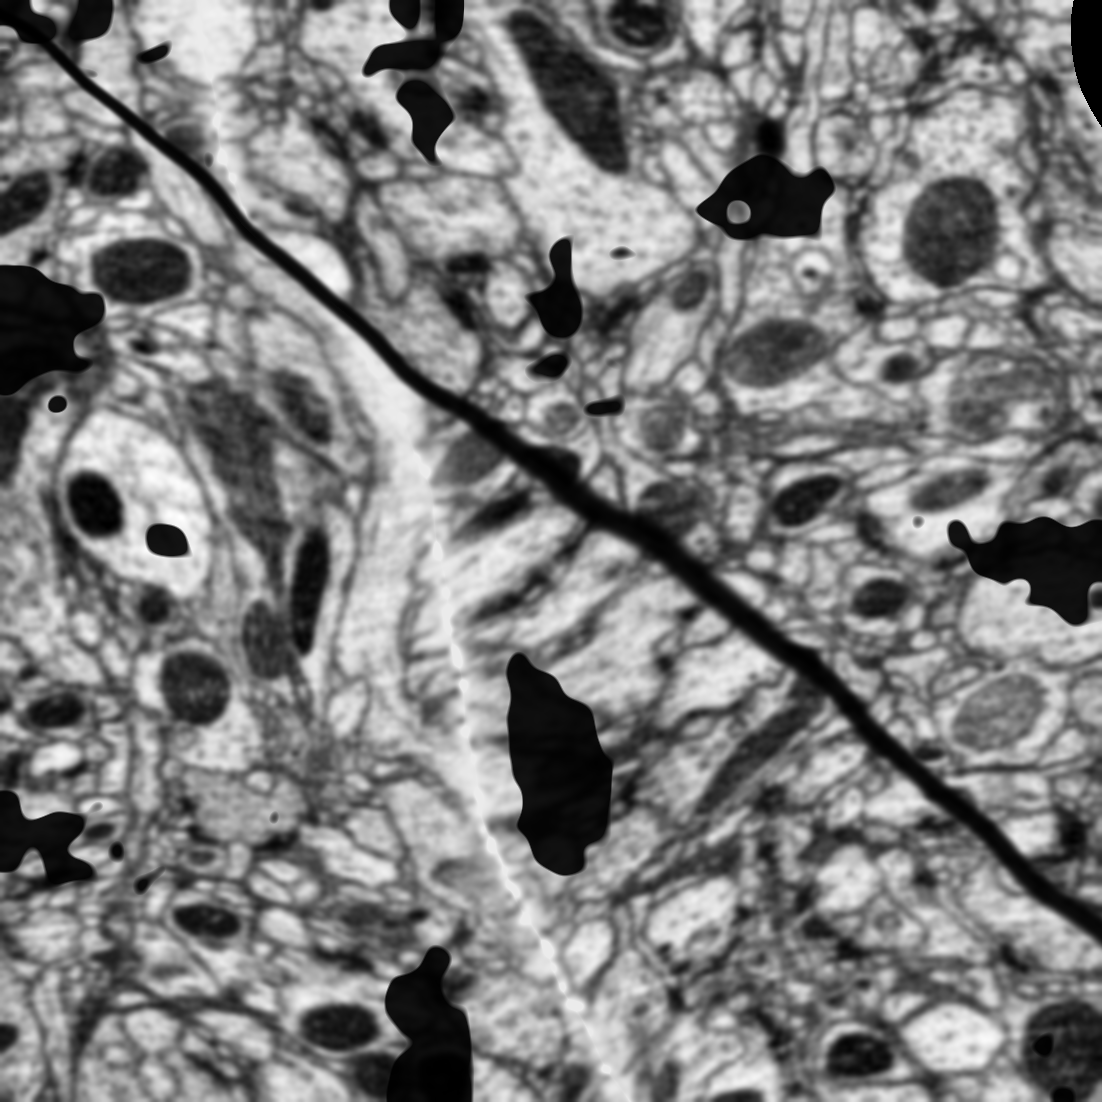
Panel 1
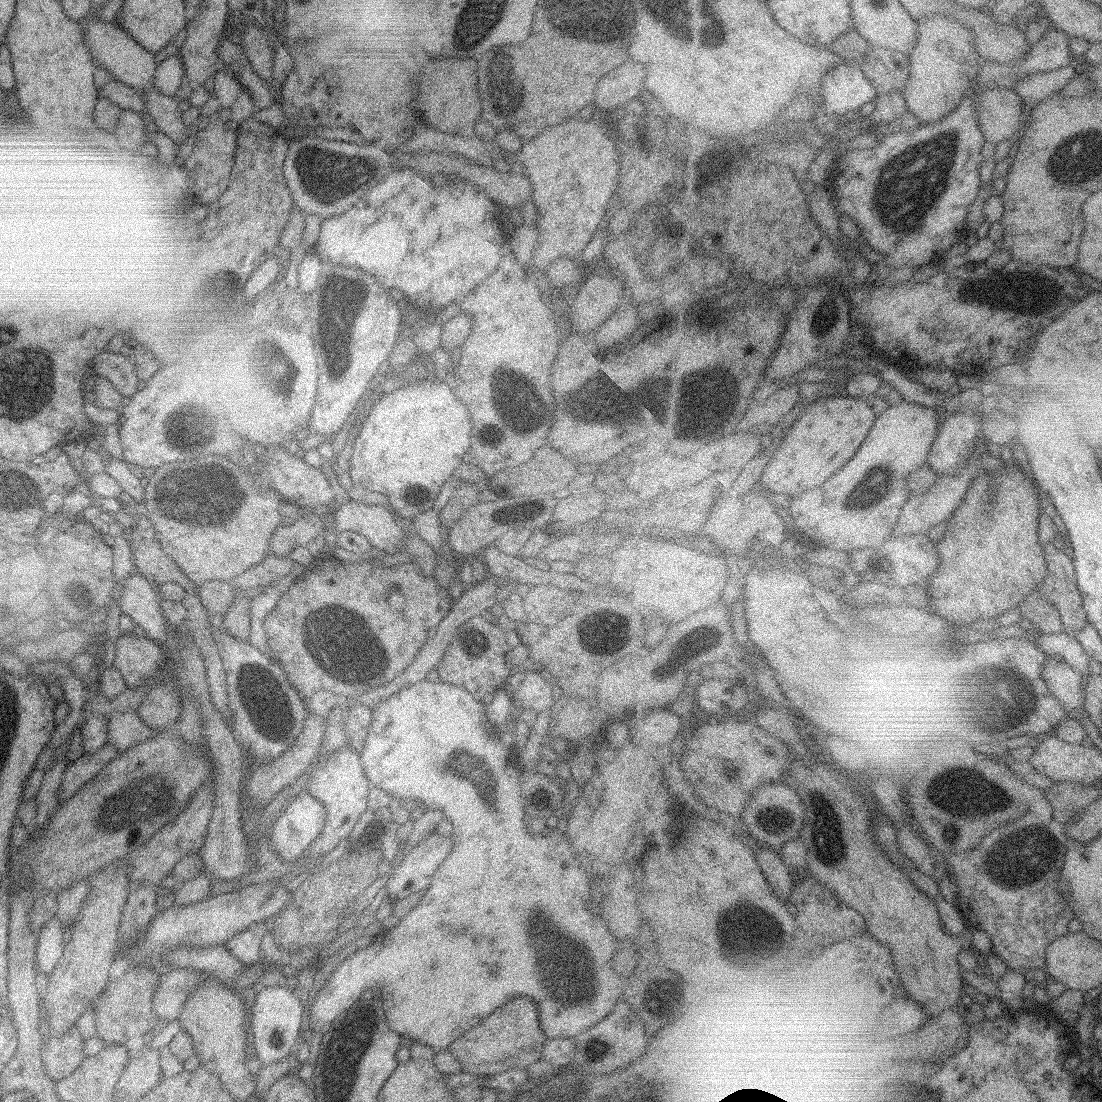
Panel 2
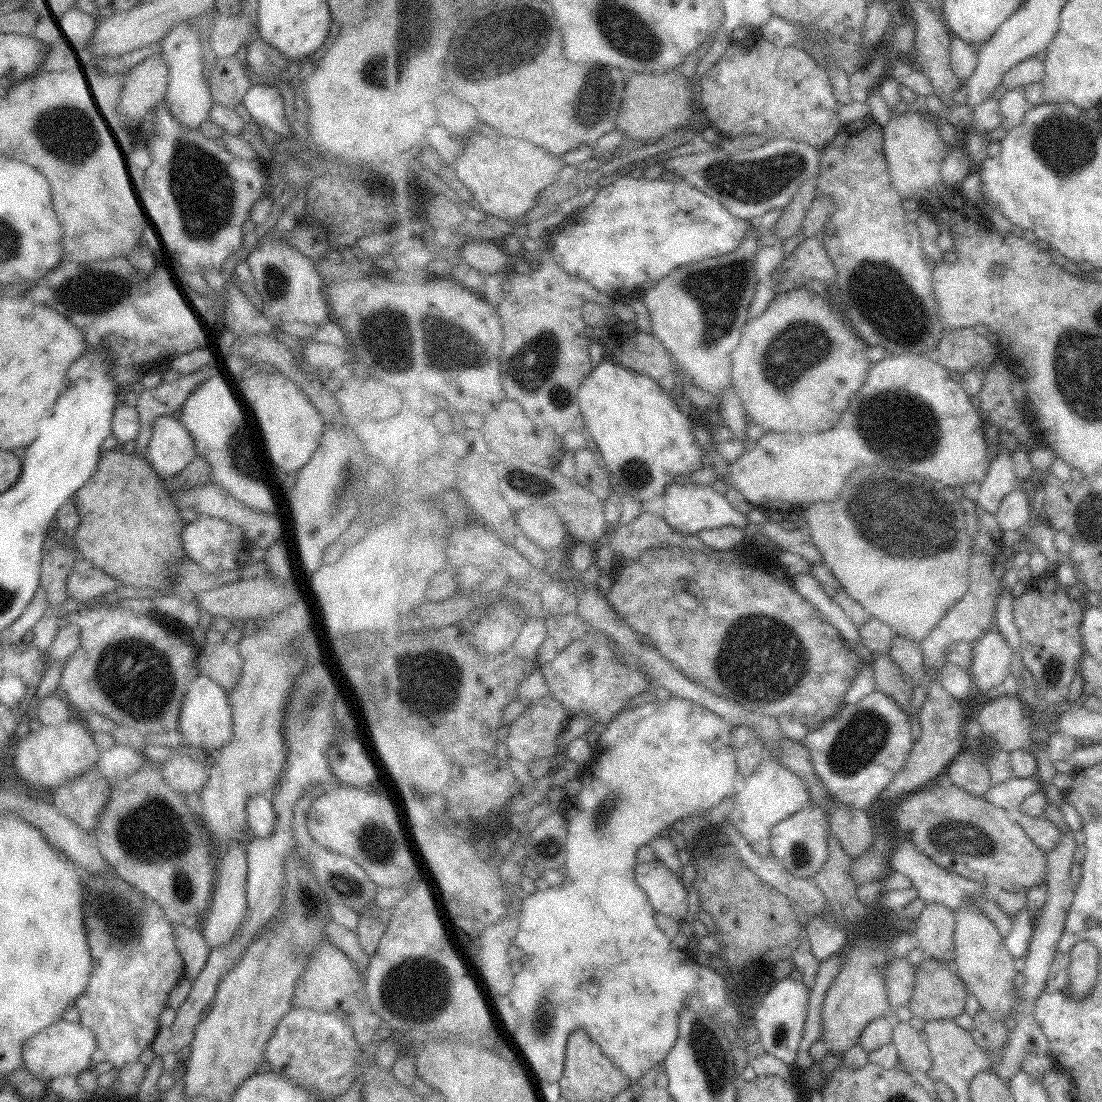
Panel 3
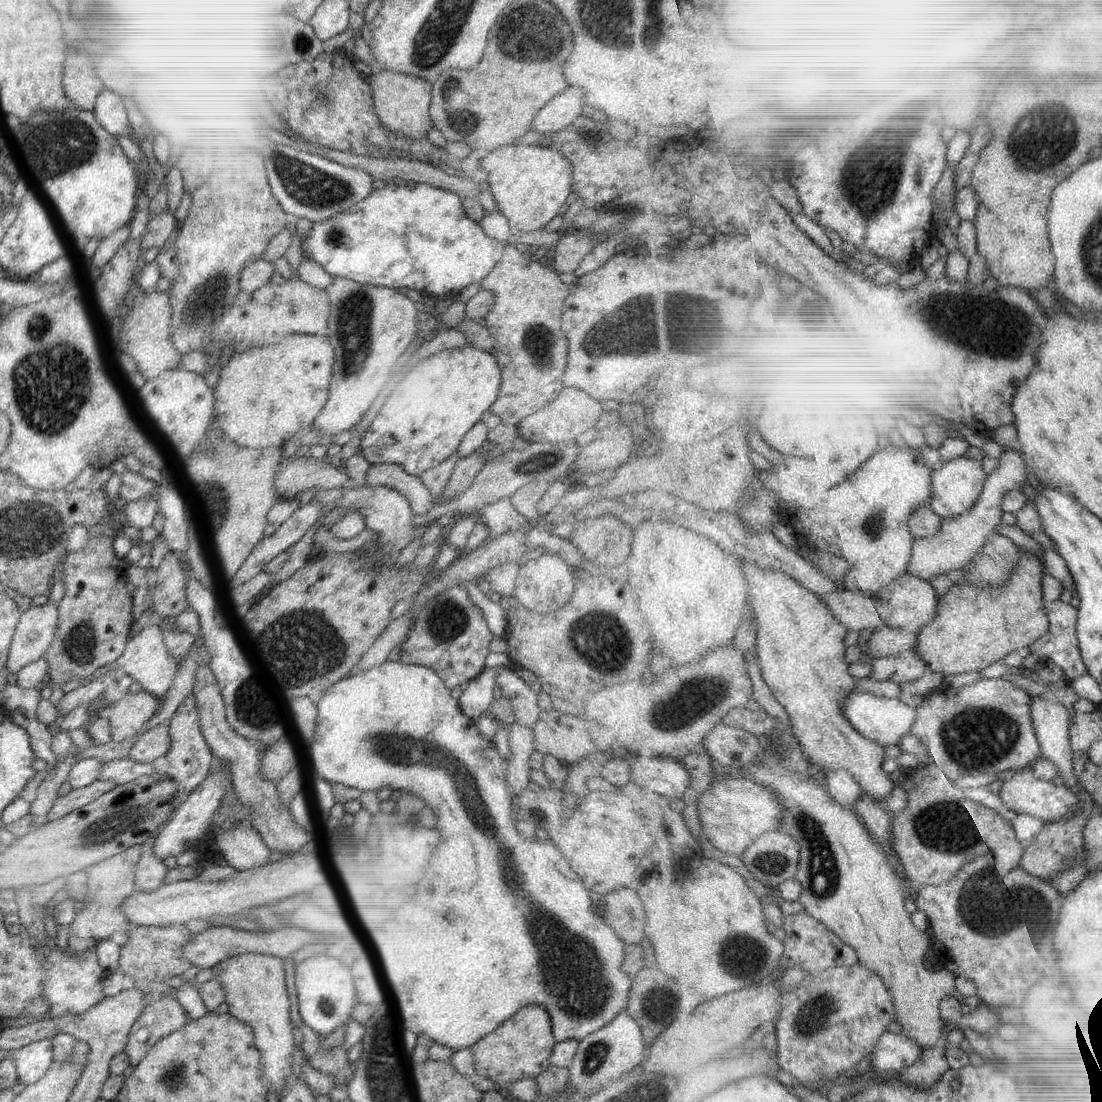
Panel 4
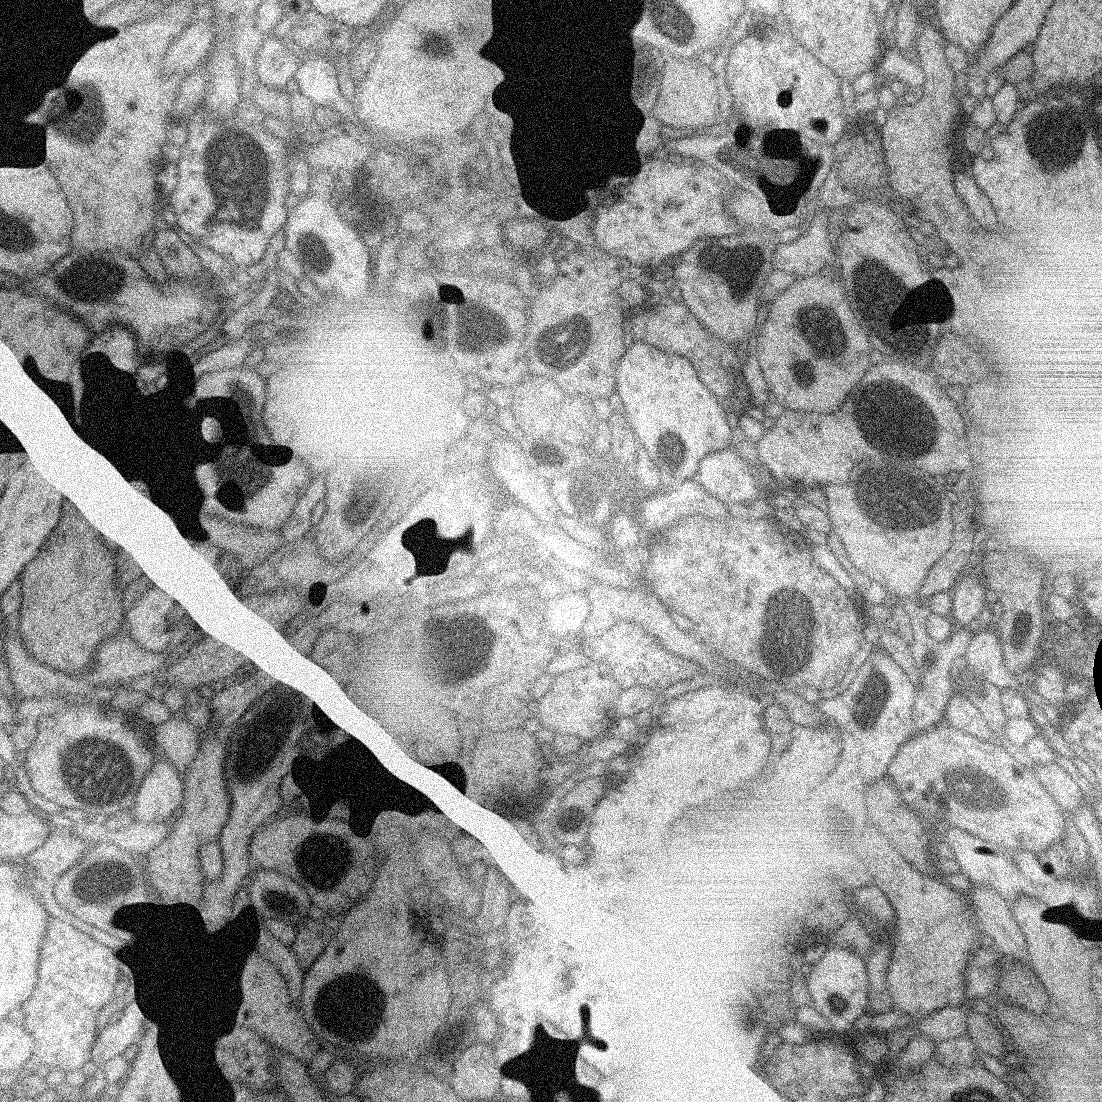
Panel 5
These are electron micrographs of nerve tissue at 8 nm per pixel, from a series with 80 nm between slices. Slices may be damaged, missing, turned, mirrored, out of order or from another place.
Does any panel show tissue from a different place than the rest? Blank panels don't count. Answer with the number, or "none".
1

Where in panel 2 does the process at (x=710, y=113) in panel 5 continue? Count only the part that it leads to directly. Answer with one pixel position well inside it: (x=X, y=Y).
(x=446, y=89)

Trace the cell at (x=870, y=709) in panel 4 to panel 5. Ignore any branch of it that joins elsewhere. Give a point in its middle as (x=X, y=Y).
(x=160, y=793)

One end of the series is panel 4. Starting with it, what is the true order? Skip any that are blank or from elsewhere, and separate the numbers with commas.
4, 2, 3, 5

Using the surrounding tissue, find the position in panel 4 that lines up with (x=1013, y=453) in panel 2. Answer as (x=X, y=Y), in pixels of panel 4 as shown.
(x=1021, y=524)

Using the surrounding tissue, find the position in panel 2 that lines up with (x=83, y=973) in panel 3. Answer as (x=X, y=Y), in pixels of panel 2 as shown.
(x=1059, y=896)

